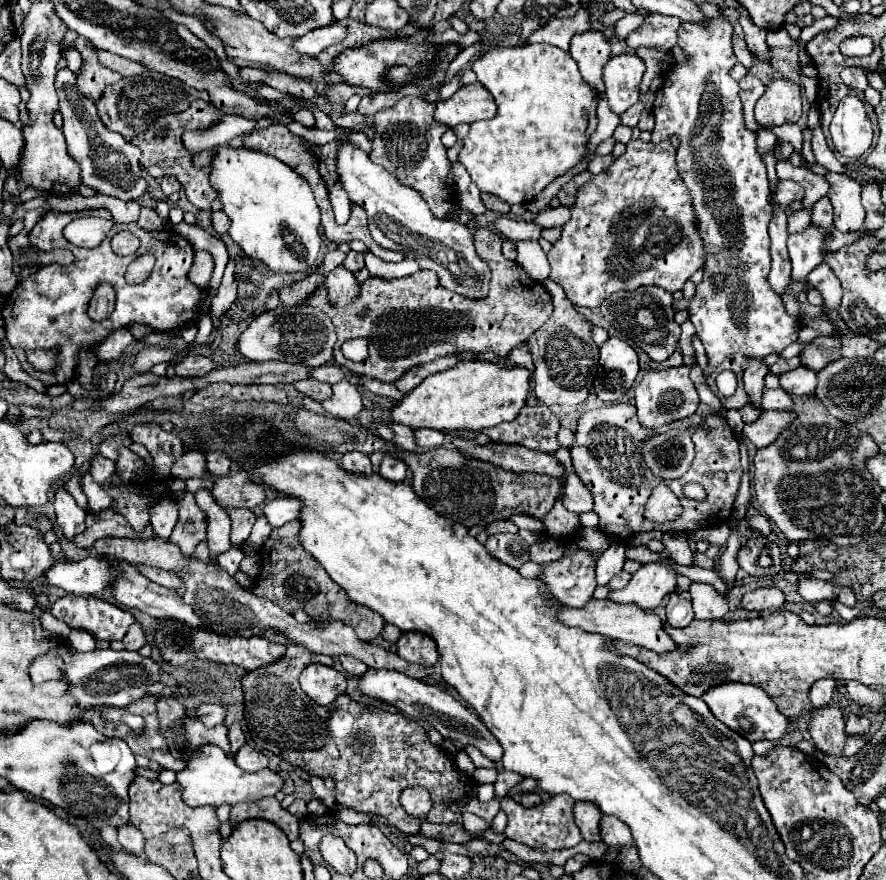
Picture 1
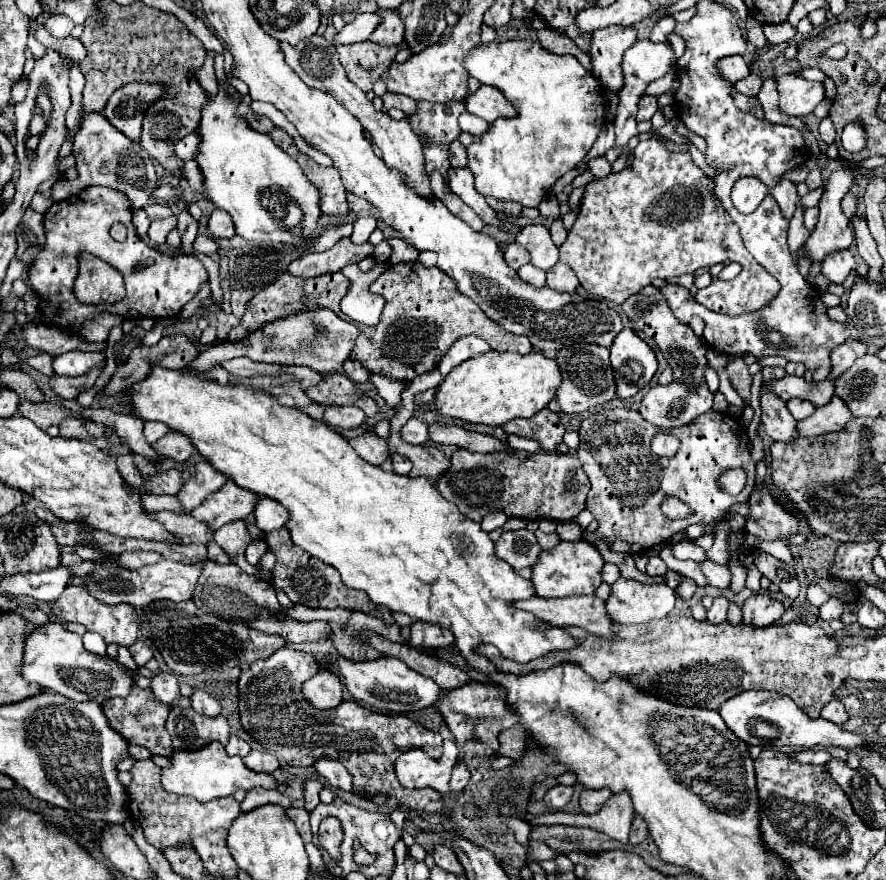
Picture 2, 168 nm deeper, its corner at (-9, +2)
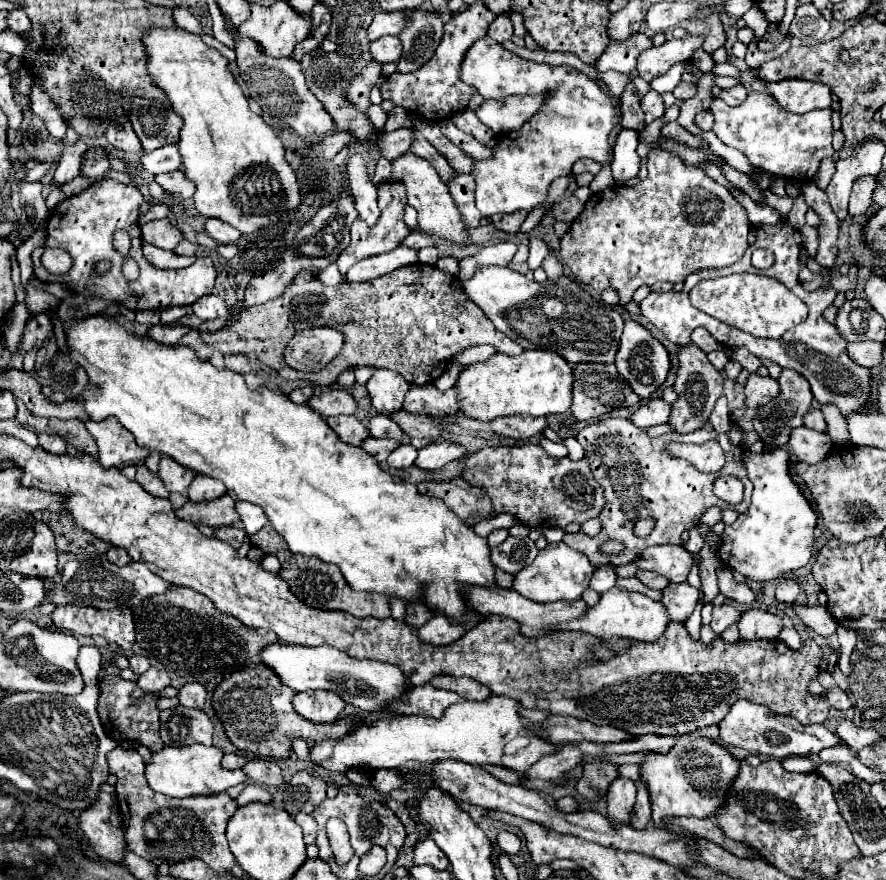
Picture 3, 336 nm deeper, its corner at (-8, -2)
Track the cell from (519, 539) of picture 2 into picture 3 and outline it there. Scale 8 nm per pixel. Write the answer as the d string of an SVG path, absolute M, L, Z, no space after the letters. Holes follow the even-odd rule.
M508 536L500 546L492 548L492 564L506 572L520 572L534 562L538 550L530 538Z

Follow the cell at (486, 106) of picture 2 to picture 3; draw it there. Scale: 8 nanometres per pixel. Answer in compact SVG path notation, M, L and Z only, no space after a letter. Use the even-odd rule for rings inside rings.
M506 96L504 100L484 100L476 116L496 134L518 130L542 106L542 96Z

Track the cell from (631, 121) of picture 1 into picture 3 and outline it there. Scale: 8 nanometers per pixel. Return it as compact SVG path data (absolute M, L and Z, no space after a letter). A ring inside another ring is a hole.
M650 90L642 100L640 100L640 106L646 114L646 124L658 120L664 116L664 102L662 102L662 96L654 90Z

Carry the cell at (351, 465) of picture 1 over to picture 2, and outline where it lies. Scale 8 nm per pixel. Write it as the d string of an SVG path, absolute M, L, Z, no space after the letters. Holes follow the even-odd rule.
M367 430L367 432L363 432L363 434L355 436L355 438L351 438L349 444L355 448L355 452L363 460L367 460L367 462L371 462L375 466L381 466L381 462L389 458L389 446L387 446L387 442L383 438L379 438L371 430Z

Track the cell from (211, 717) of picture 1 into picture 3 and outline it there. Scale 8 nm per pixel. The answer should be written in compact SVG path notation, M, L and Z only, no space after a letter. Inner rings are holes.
M188 682L180 688L180 694L178 694L178 700L182 706L186 708L204 708L206 704L206 698L208 698L208 692L206 692L206 686L200 684L200 682Z

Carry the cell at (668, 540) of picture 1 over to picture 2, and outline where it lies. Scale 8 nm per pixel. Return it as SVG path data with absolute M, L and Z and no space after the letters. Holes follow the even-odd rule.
M703 562L701 570L707 576L711 586L721 588L721 590L729 588L729 584L731 584L731 570L729 570L729 566L721 566L721 564L715 564L715 562Z

